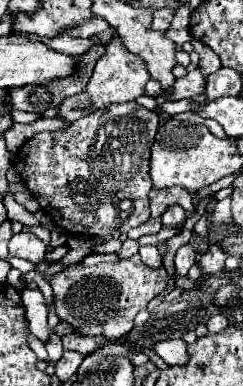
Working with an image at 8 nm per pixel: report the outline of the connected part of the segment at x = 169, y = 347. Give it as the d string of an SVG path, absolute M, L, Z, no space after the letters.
M182 338L158 342L154 352L170 366L186 366L190 356L188 356L188 344Z

